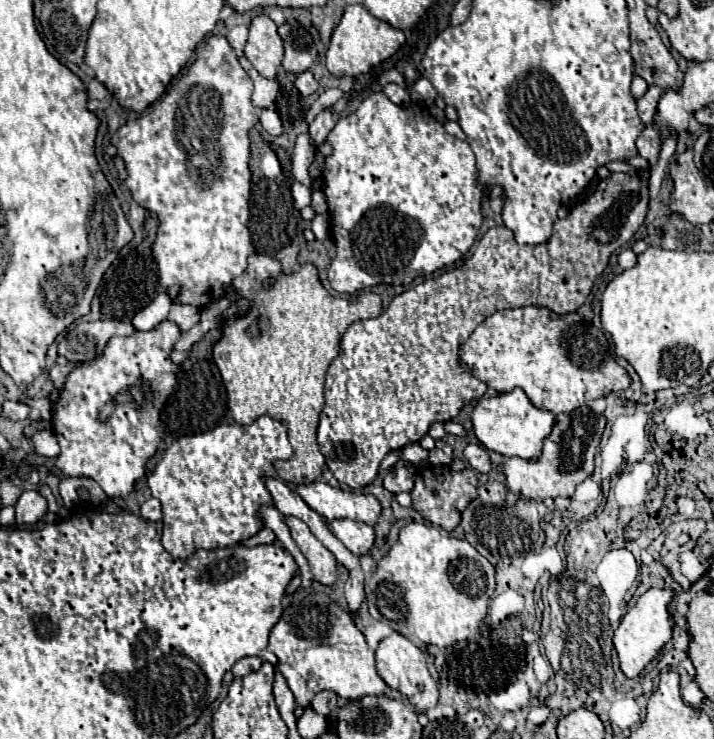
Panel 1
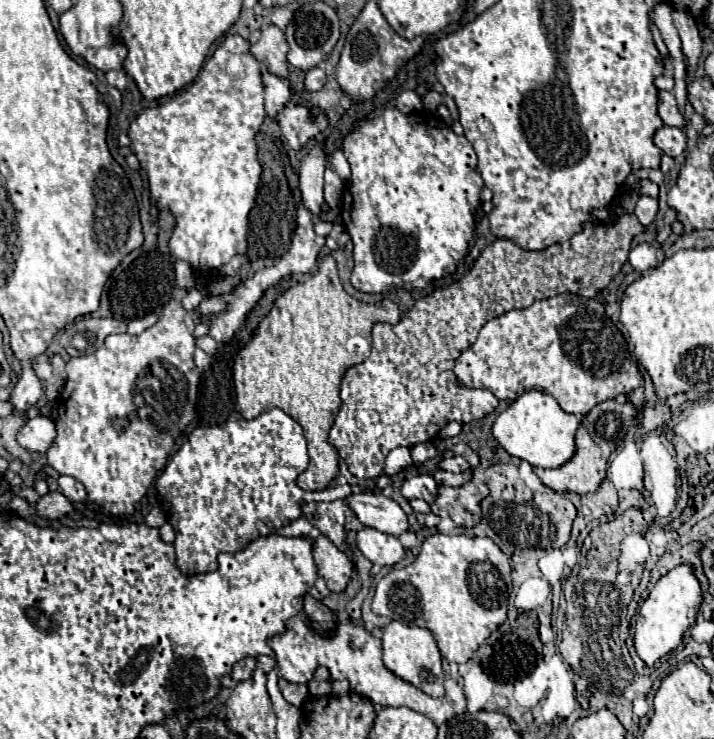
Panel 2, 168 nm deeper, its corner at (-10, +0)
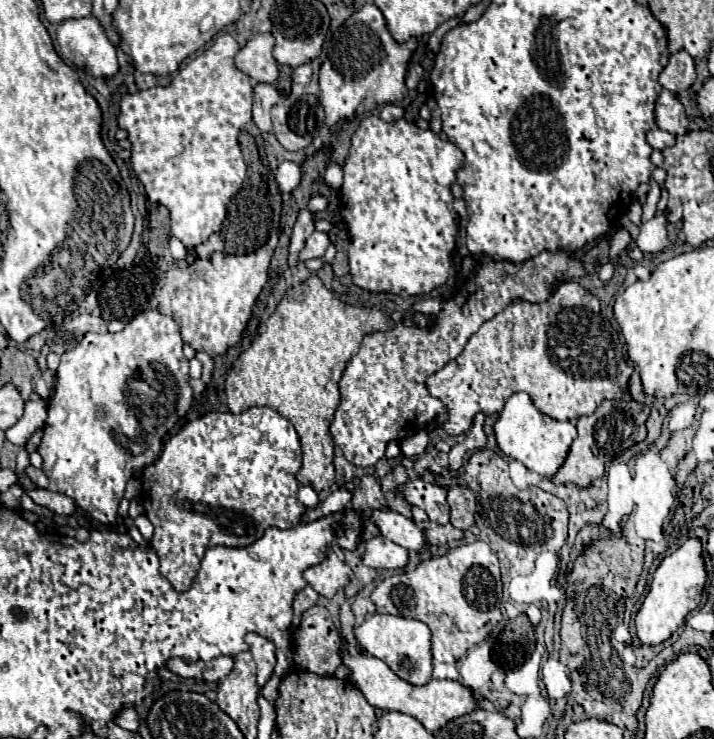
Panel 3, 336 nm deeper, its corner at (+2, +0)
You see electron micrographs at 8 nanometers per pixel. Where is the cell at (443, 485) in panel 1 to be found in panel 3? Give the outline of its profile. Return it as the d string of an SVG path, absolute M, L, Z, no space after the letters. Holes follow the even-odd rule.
M456 486L448 490L448 508L450 508L450 524L460 530L468 530L474 524L476 514L476 498L468 486Z

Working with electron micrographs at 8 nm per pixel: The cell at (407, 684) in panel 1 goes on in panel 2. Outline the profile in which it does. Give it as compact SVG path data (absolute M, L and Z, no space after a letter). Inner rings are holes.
M392 620L382 628L382 650L384 650L384 664L402 680L410 682L412 686L420 688L422 692L440 698L444 696L444 670L440 650L436 640L428 628L420 626L406 626L402 622Z

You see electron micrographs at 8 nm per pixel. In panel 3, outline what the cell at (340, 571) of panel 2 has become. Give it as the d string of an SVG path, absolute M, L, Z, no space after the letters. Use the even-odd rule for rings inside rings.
M332 550L326 552L326 558L320 564L310 566L304 572L304 580L324 598L332 598L338 588L350 582L352 576L354 572L350 570L350 566L344 564Z

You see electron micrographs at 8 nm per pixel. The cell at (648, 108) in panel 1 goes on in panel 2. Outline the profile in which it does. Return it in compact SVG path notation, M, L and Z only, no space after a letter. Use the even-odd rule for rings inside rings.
M660 92L658 112L660 112L660 118L664 120L666 126L676 126L676 128L686 126L686 118L684 118L684 114L680 114L676 98L672 92Z

